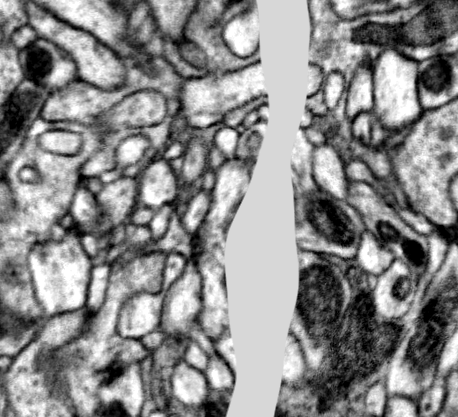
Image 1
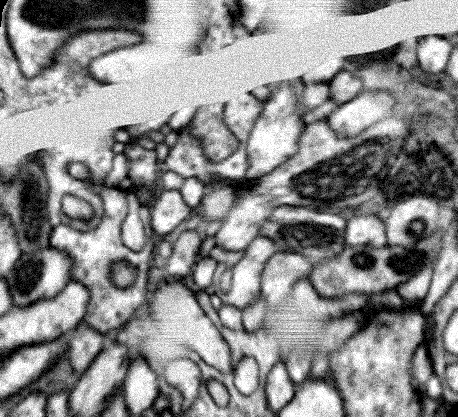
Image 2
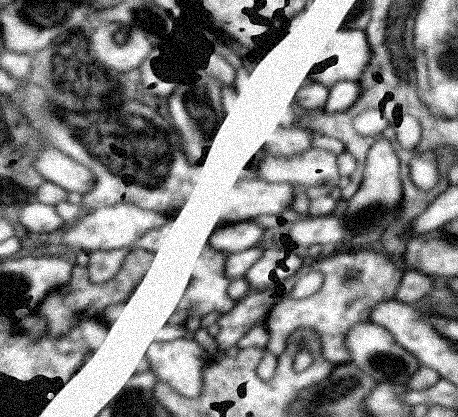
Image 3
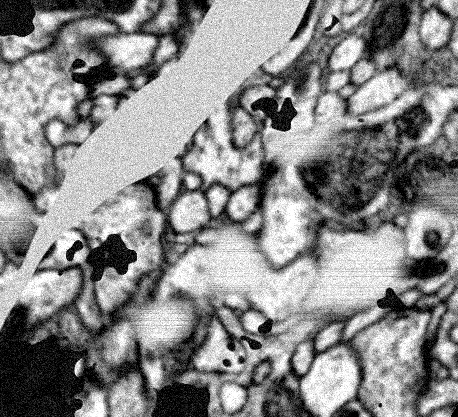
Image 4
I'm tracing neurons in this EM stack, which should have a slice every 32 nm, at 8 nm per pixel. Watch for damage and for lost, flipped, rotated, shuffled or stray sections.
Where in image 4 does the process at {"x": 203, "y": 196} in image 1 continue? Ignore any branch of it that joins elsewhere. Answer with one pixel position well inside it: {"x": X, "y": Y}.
{"x": 241, "y": 201}

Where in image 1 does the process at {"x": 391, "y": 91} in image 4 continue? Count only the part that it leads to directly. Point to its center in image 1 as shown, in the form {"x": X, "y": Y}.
{"x": 290, "y": 366}

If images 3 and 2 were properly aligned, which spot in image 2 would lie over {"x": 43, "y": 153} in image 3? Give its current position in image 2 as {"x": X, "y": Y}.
{"x": 396, "y": 99}

